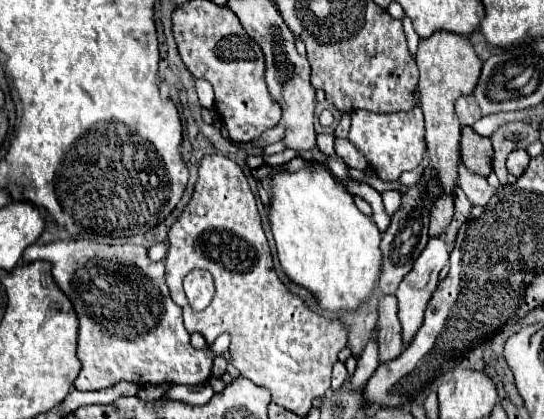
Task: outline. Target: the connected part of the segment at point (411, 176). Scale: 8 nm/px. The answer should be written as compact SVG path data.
M428 153L424 154L422 162L418 165L415 170L402 173L399 180L403 185L410 186L418 182L424 169L429 166Z

